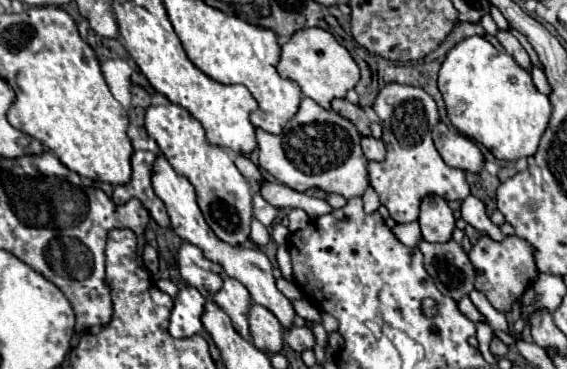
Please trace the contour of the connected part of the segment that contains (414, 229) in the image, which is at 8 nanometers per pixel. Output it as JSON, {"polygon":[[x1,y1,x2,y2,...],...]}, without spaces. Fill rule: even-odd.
{"polygon":[[418,222,396,224,396,226,392,228,392,232,394,232,394,236,396,236,396,238,398,238,402,244,406,244,406,246,416,246,416,244,418,244,418,240,422,238]]}

